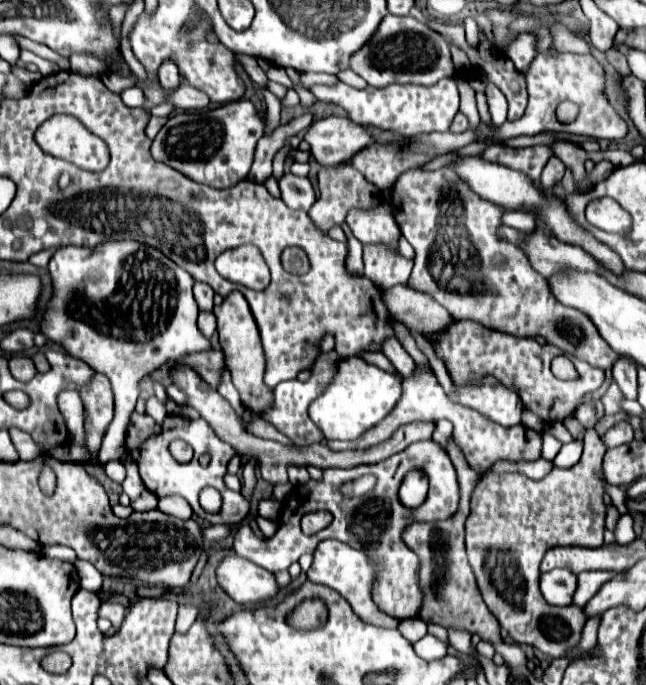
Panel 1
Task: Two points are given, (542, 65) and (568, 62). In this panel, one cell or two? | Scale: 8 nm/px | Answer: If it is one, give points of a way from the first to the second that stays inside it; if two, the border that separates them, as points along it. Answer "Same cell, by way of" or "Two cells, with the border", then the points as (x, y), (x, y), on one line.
Same cell, by way of (555, 61)

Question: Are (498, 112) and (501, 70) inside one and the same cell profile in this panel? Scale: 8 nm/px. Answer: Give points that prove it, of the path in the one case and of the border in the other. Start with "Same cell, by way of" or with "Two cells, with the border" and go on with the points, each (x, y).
Two cells, with the border (489, 82), (494, 83), (506, 96), (507, 120)

